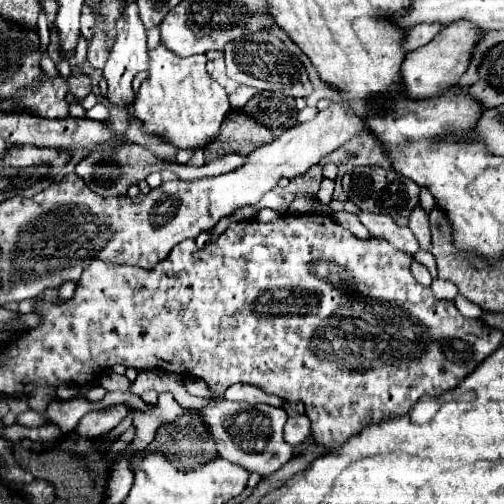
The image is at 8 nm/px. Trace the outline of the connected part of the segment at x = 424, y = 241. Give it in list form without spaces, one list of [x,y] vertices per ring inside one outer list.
[[[420,203],[412,209],[410,213],[410,221],[408,227],[412,229],[412,233],[416,235],[418,243],[422,249],[430,247],[430,225],[428,225],[428,213],[420,207]]]

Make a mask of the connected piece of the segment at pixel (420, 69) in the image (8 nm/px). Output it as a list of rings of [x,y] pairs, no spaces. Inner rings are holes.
[[[458,21],[458,25],[444,27],[428,45],[422,49],[416,49],[414,53],[406,53],[402,61],[402,91],[410,99],[430,99],[438,93],[444,93],[446,89],[452,89],[460,75],[466,71],[470,63],[472,49],[476,41],[480,39],[480,29],[466,21]]]

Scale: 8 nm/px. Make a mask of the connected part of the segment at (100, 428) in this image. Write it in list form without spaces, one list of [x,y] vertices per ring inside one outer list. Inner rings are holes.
[[[112,405],[112,407],[100,409],[100,411],[90,411],[80,419],[80,423],[76,427],[76,435],[78,437],[88,437],[88,439],[104,437],[124,417],[126,417],[126,405]]]

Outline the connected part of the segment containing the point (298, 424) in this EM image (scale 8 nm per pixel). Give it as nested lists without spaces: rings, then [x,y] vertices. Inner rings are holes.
[[[308,415],[288,417],[286,427],[284,427],[284,439],[290,445],[298,445],[298,443],[306,441],[310,435],[312,435],[312,423],[310,423]]]

